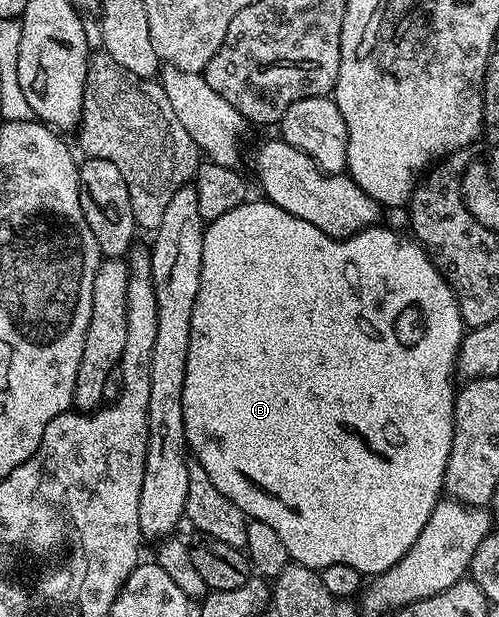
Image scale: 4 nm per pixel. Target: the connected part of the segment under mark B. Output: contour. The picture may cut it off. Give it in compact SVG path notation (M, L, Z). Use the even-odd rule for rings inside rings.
M263 198L249 199L242 206L230 210L230 214L222 214L222 218L211 221L205 227L204 241L202 242L202 274L198 286L198 298L194 306L194 314L190 318L190 346L186 354L186 382L182 386L182 422L188 439L188 451L200 463L202 470L210 474L210 482L238 506L249 520L266 522L266 526L272 527L278 538L286 545L288 559L293 564L301 564L307 568L322 569L326 566L341 564L342 566L354 566L365 577L375 578L380 573L390 570L414 546L418 534L422 534L422 526L430 518L436 503L442 499L444 492L444 475L446 474L446 462L450 458L450 446L454 438L454 406L456 405L457 385L452 385L456 376L456 355L460 353L460 343L466 331L466 325L460 313L460 303L456 301L456 293L452 291L444 275L436 269L436 263L429 258L420 241L411 235L399 236L392 228L385 226L373 226L364 228L352 236L337 238L322 234L318 226L306 222L302 218L294 218L286 210L274 206L269 200Z

